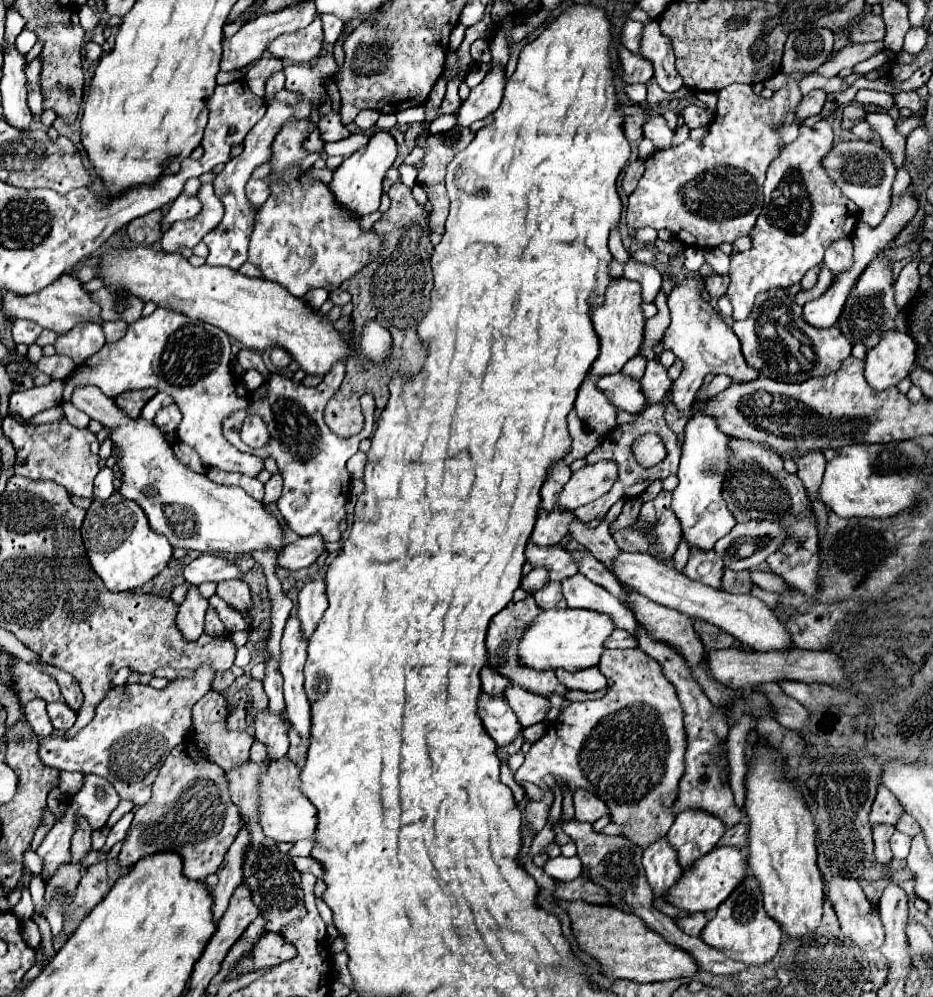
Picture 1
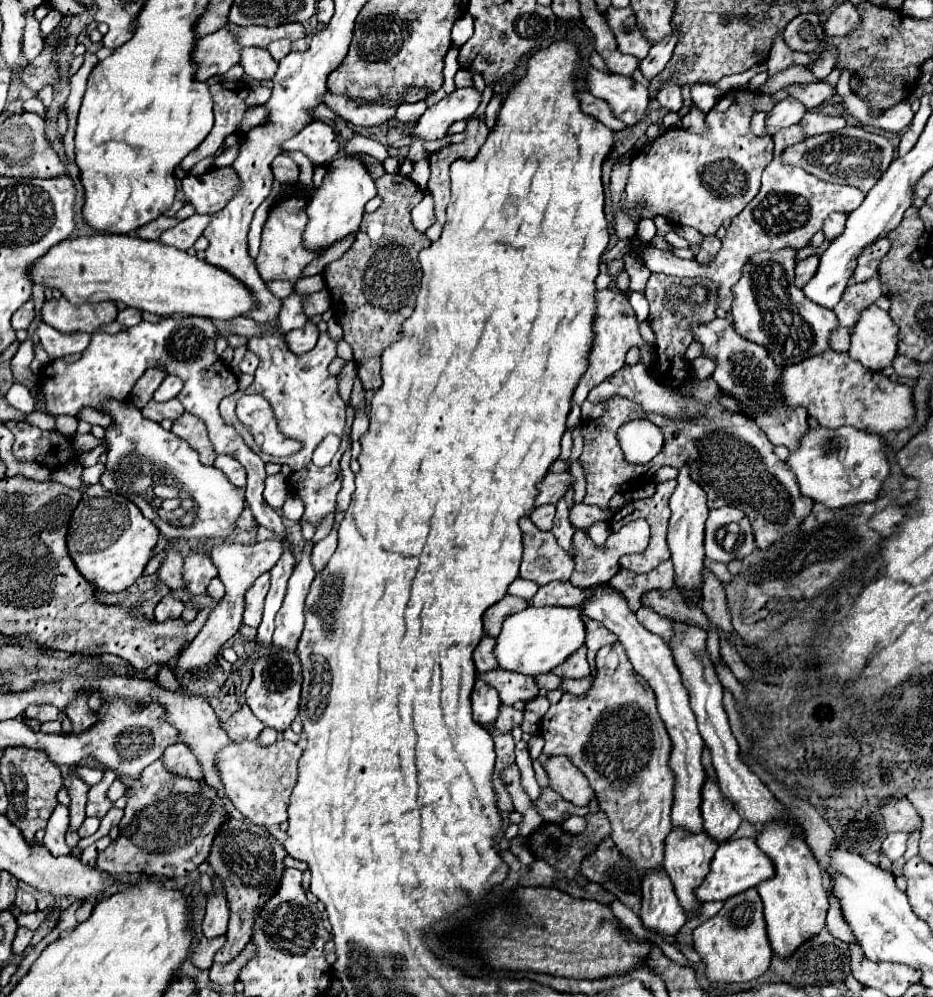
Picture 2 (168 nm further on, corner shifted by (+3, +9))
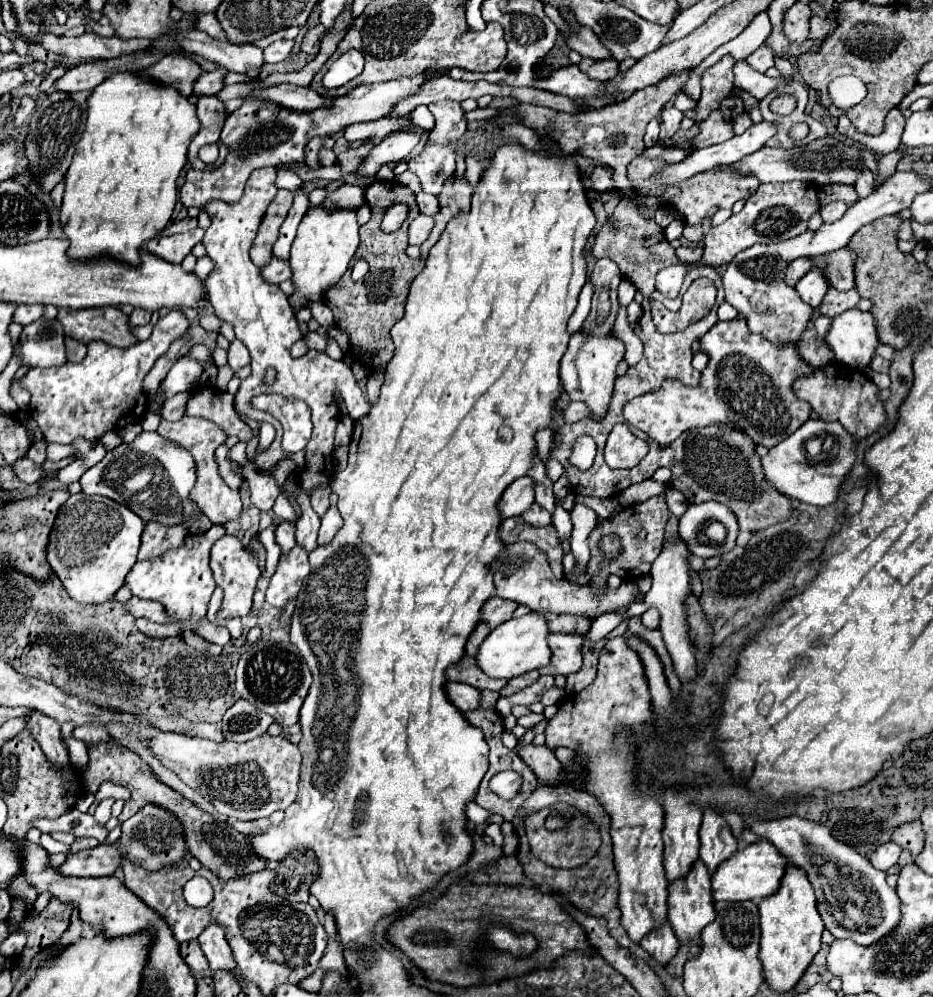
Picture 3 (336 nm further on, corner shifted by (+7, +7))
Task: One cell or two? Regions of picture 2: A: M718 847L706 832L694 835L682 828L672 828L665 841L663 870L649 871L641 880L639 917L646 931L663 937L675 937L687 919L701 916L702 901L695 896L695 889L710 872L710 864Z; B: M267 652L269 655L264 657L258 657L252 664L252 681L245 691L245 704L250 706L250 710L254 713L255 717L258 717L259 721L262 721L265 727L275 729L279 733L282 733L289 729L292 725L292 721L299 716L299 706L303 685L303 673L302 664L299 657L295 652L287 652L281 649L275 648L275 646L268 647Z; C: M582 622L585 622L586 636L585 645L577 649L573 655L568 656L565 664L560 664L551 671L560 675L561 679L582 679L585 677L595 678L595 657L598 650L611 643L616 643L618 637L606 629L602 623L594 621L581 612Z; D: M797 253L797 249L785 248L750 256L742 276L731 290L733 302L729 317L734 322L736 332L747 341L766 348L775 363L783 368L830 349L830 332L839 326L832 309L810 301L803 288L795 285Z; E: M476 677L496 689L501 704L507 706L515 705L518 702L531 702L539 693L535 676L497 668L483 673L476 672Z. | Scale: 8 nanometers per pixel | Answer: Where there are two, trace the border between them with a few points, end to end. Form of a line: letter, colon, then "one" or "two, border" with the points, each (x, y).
A: two, border (662, 870), (671, 882), (673, 892), (687, 918)
B: one
C: two, border (585, 645), (587, 660), (590, 675)
D: one
E: one

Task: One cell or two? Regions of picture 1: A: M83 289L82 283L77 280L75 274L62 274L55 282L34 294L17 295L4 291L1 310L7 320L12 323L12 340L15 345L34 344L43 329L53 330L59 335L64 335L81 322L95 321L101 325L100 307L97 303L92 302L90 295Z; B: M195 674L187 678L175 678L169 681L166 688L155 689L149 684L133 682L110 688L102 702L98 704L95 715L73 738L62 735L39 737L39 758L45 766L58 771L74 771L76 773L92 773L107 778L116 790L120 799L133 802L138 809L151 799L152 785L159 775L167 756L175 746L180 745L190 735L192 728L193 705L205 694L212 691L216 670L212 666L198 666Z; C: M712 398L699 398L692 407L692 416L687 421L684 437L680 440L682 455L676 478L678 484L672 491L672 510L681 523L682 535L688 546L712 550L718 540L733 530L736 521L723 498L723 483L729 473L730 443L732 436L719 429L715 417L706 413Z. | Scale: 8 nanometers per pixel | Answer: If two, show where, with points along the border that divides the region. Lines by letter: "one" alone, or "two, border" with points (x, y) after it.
A: two, border (10, 321), (16, 318), (30, 319), (43, 328)
B: one
C: one

